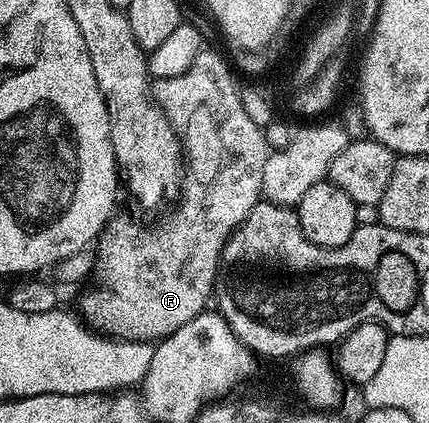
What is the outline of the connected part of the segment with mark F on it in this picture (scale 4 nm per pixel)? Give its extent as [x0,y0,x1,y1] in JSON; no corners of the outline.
[78,48,270,344]

